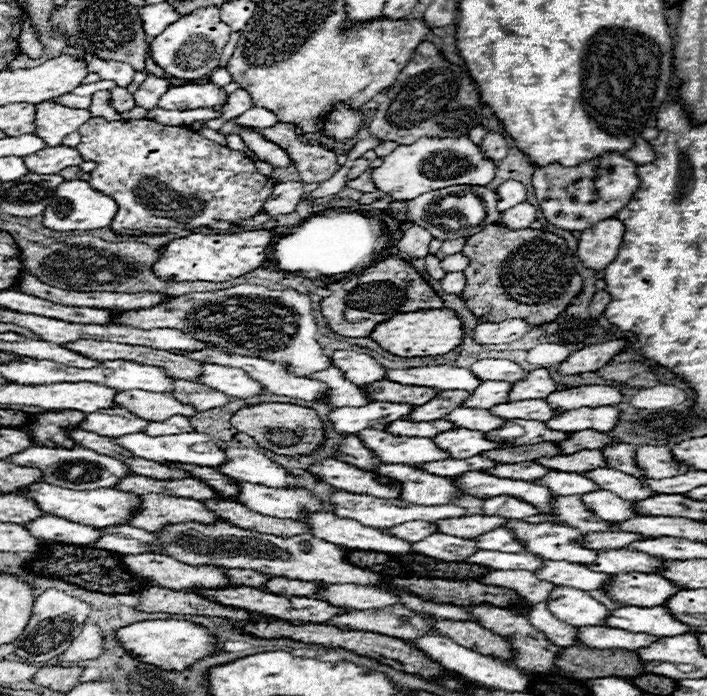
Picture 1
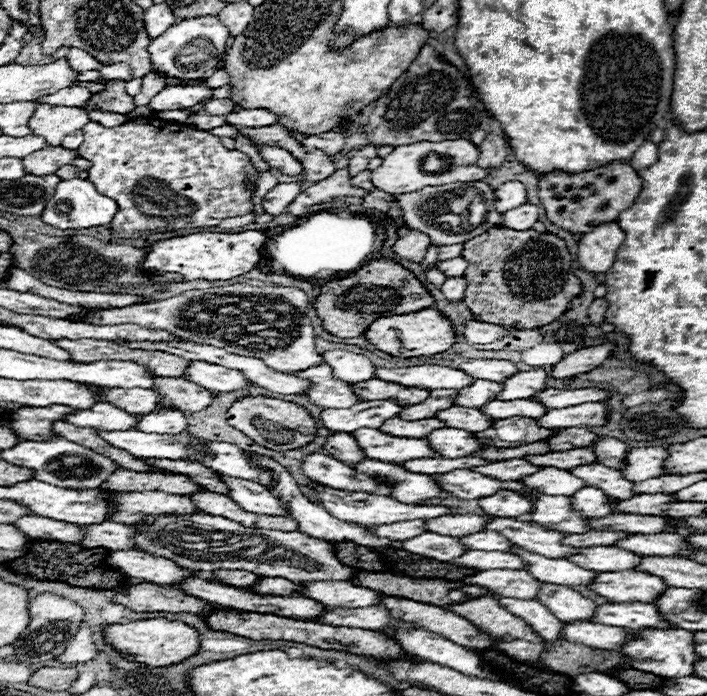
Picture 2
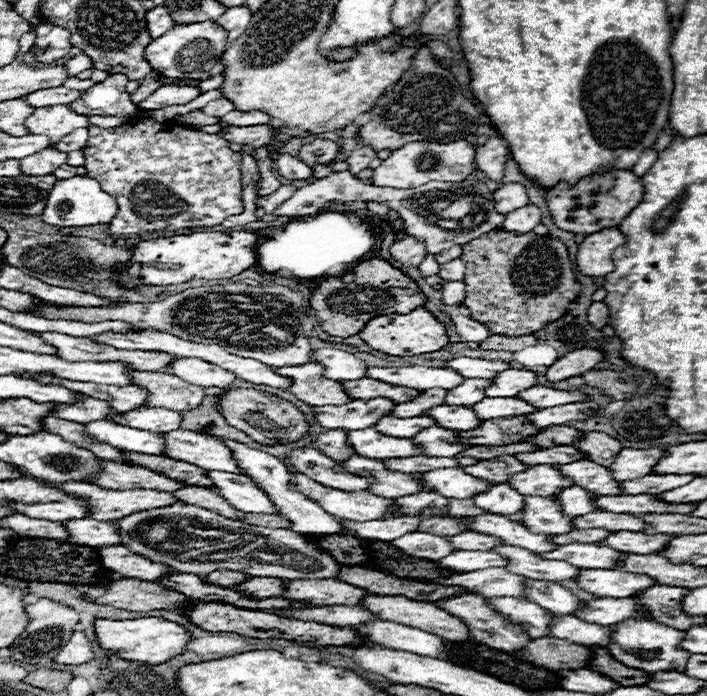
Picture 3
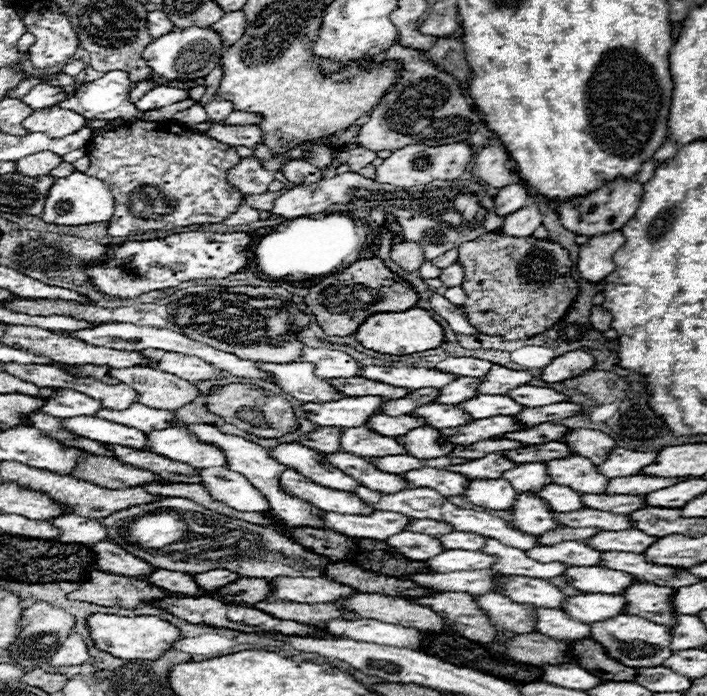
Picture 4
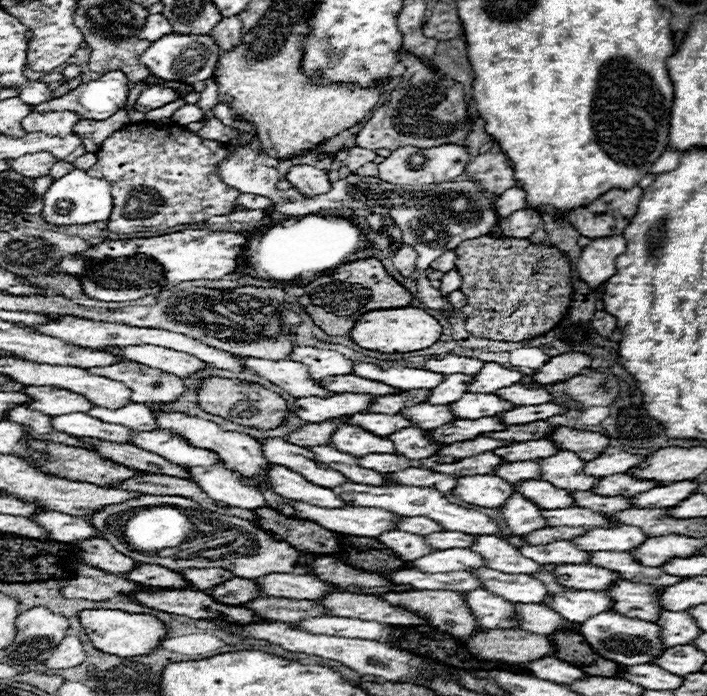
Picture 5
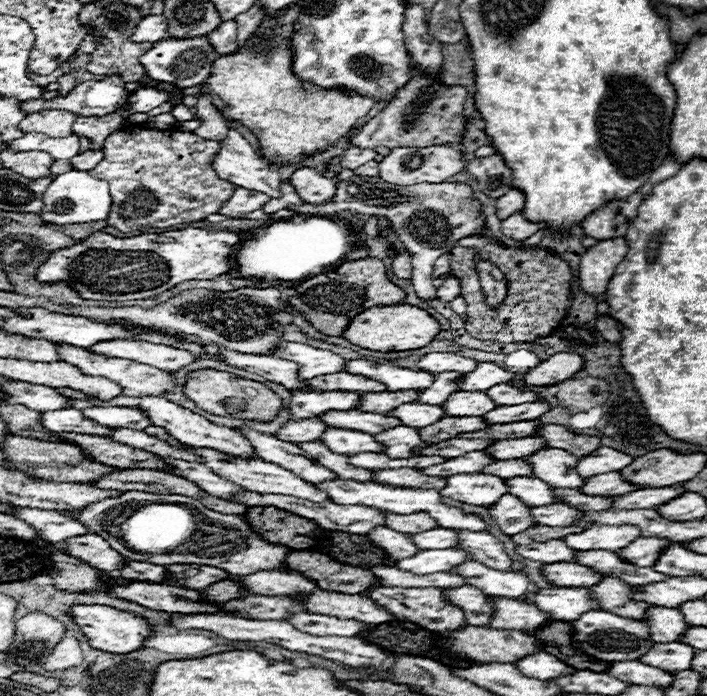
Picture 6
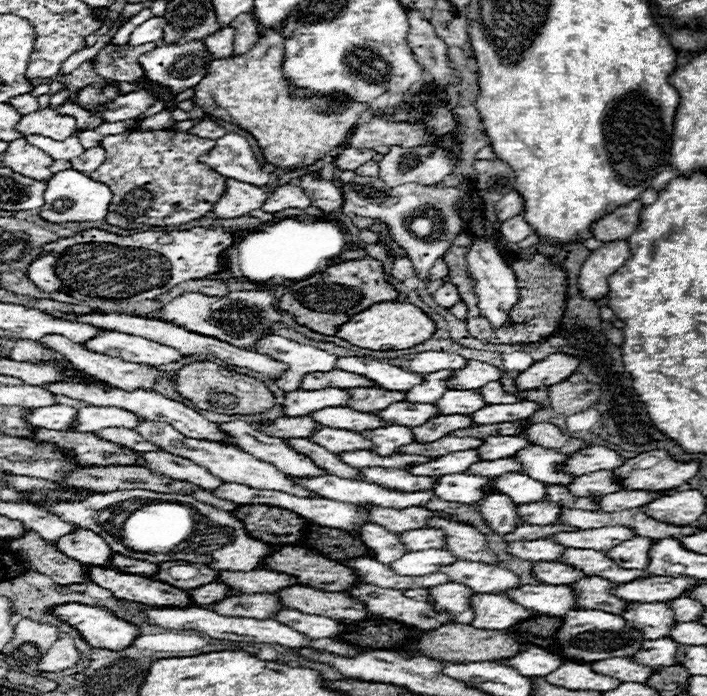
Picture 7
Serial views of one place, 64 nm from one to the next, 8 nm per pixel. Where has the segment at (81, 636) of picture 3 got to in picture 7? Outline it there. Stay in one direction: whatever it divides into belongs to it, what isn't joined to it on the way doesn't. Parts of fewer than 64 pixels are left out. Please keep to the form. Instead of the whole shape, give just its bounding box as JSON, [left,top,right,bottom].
[38,636,80,672]

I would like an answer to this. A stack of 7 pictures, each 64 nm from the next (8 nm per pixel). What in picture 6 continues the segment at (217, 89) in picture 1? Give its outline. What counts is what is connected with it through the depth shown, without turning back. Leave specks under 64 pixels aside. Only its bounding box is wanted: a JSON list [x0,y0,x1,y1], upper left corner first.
[128,88,170,116]

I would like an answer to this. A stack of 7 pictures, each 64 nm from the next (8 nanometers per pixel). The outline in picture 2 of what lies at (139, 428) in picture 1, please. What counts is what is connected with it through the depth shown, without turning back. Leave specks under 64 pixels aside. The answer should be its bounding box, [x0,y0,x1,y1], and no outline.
[66,402,138,430]

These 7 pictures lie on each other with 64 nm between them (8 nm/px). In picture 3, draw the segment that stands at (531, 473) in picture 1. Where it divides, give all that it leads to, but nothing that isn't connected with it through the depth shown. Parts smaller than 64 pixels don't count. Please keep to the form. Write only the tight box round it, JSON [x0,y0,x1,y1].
[462,456,528,482]

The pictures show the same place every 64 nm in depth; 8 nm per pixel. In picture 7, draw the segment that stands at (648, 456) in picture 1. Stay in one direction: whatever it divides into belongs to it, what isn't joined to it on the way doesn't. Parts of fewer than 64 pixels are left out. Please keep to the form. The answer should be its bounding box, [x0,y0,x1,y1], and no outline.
[564,446,626,476]

